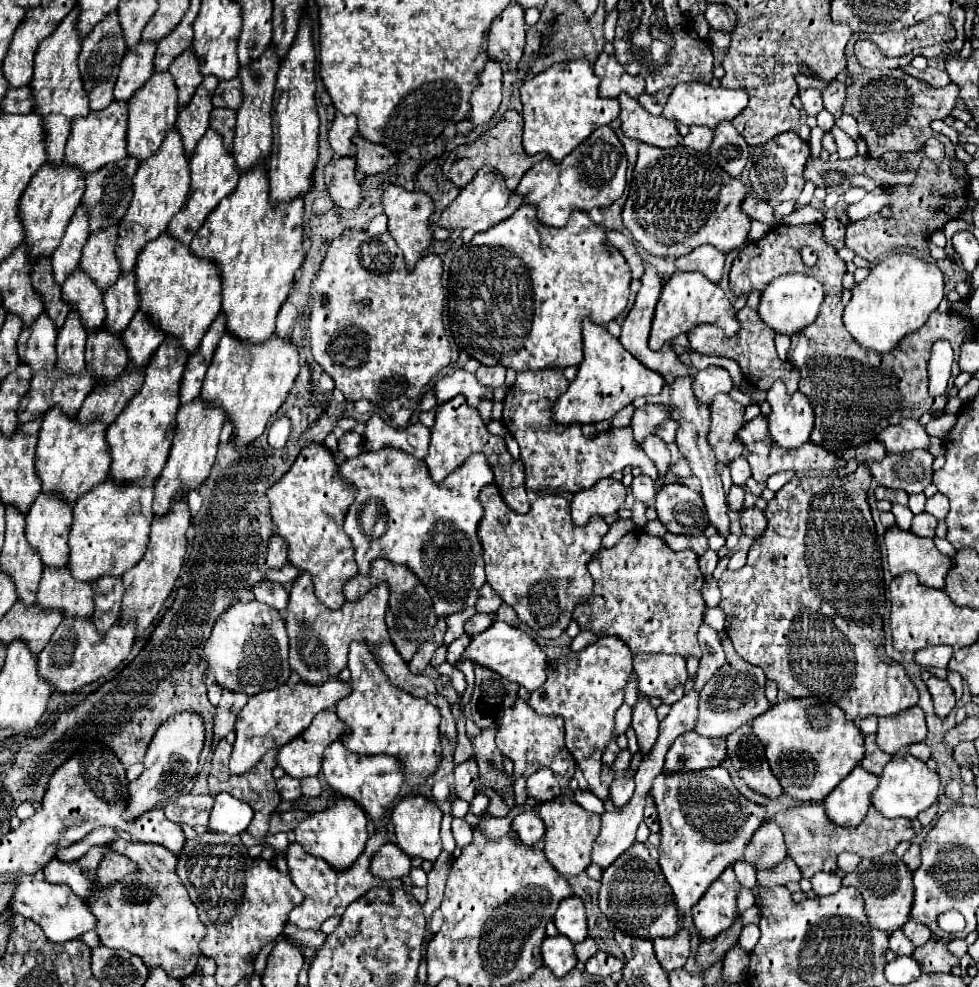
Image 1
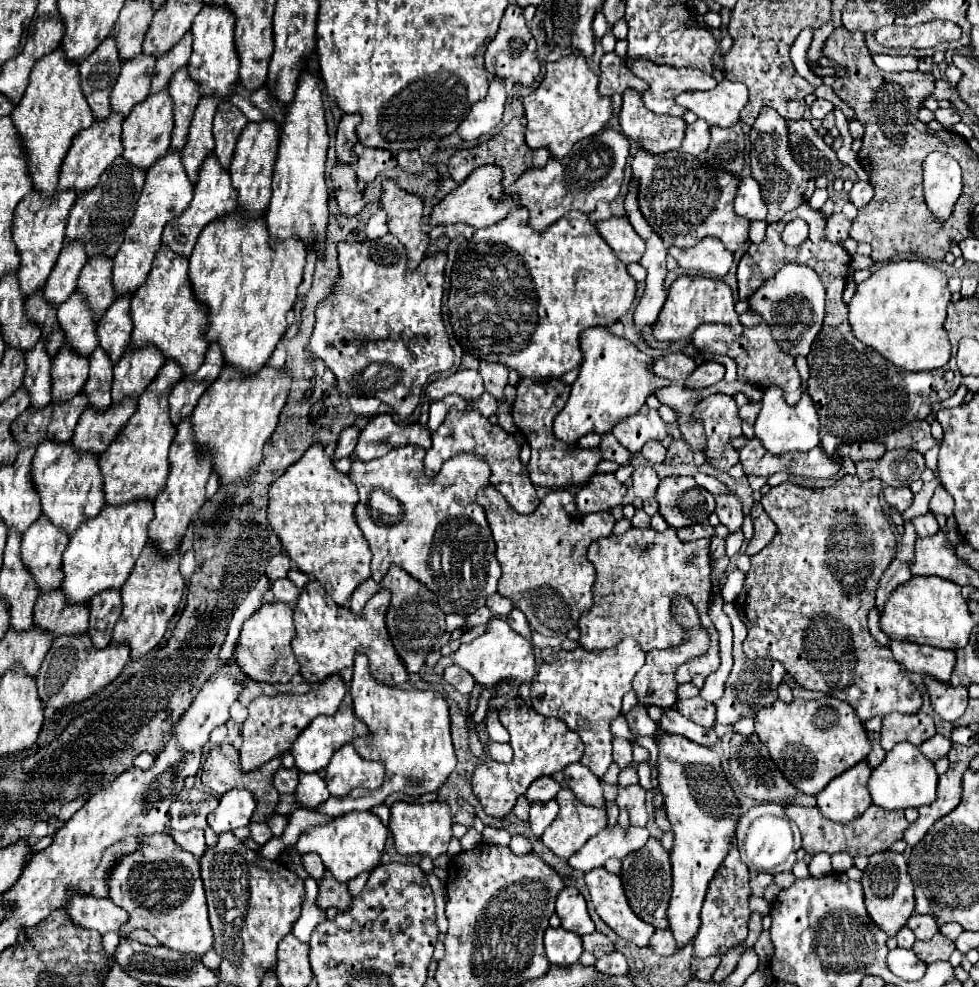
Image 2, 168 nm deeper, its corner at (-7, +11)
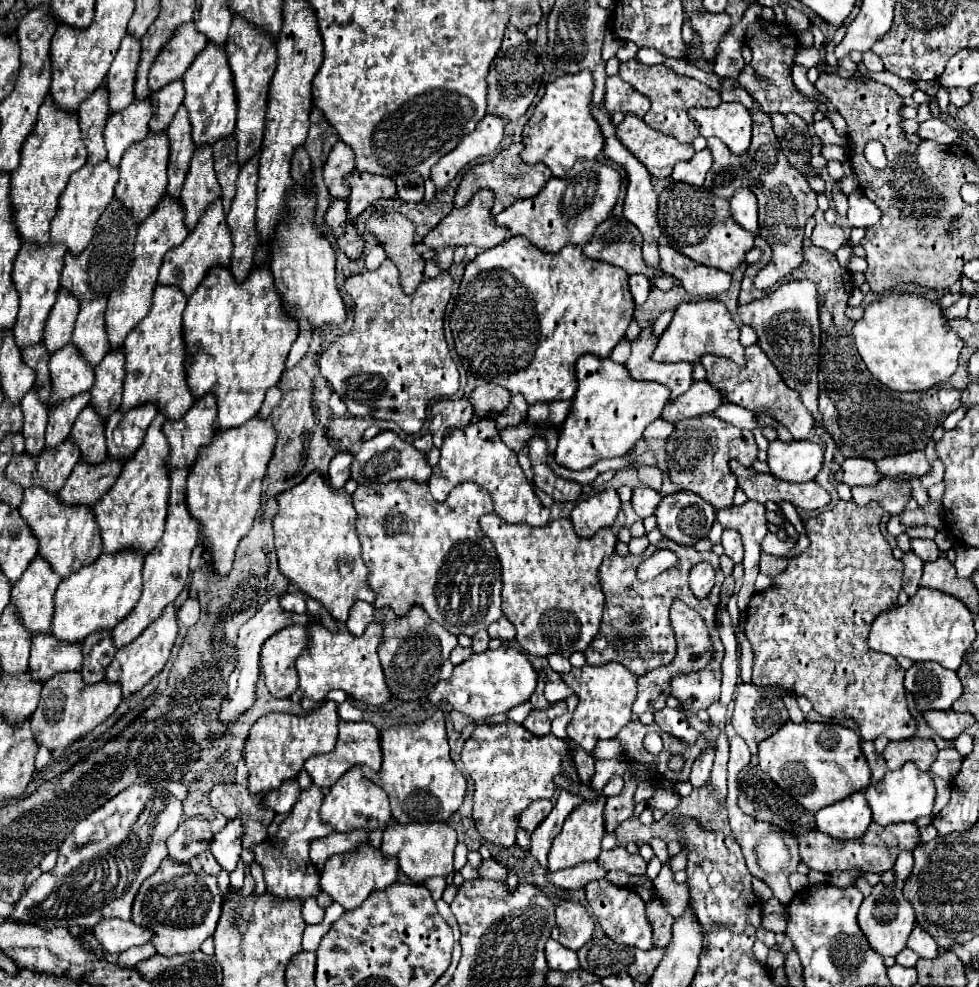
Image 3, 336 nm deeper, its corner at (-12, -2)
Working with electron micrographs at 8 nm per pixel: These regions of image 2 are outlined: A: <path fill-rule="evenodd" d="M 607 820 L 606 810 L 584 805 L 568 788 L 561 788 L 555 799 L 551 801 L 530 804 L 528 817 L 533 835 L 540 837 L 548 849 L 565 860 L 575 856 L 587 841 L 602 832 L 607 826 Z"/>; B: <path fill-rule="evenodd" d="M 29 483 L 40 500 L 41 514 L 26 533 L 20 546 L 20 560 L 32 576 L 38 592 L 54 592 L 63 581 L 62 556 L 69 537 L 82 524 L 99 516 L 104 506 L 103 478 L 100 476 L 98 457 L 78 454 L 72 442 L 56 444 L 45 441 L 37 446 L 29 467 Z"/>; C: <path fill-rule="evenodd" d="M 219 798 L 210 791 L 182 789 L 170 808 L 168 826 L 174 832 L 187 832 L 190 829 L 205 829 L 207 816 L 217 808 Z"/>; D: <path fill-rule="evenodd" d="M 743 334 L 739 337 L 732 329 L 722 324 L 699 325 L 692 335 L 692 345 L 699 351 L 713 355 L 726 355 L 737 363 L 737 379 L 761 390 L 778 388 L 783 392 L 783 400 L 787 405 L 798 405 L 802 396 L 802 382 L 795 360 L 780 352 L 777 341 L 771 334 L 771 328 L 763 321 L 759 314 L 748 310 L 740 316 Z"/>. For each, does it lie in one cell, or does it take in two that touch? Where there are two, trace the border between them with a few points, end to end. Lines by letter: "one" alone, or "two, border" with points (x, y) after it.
A: two, border (556, 799), (556, 815), (544, 829), (540, 838)
B: two, border (41, 512), (54, 525), (68, 537)
C: one
D: one

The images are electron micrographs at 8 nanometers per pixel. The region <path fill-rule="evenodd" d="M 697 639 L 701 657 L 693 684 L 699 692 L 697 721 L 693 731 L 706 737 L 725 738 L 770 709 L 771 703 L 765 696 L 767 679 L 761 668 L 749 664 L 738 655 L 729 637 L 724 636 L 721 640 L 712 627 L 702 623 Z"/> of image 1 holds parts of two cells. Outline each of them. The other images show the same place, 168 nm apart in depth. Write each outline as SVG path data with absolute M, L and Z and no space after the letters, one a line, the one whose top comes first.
M702 623L698 629L697 639L701 649L700 665L696 672L694 688L700 693L708 679L724 665L725 652L717 631Z
M729 637L721 640L725 652L725 662L714 673L705 686L701 687L697 705L697 721L693 731L711 738L725 738L744 724L753 722L771 707L765 696L766 676L764 671L749 664L738 655Z

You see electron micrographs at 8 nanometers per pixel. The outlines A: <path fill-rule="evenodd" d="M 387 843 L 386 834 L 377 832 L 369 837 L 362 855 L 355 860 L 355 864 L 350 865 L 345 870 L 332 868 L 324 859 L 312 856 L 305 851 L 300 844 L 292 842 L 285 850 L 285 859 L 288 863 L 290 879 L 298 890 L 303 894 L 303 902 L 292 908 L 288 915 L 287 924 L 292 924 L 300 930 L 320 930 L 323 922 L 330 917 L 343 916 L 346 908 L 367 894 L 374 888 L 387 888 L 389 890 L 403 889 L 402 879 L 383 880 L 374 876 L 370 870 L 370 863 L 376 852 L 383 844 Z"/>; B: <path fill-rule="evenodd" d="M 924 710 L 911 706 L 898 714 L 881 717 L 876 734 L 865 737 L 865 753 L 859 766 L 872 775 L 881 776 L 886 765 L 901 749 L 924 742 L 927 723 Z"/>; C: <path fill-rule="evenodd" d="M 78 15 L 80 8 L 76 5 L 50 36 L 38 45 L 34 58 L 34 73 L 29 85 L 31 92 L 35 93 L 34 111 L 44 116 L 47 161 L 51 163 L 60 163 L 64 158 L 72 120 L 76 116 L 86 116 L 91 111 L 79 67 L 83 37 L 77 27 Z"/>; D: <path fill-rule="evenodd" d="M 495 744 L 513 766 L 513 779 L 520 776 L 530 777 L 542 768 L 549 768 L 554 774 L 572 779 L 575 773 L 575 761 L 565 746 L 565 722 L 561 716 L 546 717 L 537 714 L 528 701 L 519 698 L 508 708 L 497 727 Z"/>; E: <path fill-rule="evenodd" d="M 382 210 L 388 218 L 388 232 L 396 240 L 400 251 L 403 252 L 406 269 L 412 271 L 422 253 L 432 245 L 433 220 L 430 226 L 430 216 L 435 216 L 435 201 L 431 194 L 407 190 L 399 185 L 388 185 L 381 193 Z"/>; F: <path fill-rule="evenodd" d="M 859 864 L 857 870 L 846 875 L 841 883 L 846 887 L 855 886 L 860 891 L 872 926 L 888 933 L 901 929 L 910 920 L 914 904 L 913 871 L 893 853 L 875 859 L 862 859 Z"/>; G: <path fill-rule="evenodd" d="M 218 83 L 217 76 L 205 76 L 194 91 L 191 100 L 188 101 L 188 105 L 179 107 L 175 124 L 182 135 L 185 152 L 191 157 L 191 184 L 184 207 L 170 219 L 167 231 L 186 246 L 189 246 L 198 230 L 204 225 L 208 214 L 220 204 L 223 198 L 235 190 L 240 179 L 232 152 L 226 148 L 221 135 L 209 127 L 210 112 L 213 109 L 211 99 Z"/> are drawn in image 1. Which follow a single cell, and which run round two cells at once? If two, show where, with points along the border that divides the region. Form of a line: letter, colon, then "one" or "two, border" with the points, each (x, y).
A: one
B: two, border (875, 734), (877, 745), (884, 752), (891, 755)
C: one
D: one
E: one
F: one
G: two, border (209, 127), (195, 144), (191, 156)

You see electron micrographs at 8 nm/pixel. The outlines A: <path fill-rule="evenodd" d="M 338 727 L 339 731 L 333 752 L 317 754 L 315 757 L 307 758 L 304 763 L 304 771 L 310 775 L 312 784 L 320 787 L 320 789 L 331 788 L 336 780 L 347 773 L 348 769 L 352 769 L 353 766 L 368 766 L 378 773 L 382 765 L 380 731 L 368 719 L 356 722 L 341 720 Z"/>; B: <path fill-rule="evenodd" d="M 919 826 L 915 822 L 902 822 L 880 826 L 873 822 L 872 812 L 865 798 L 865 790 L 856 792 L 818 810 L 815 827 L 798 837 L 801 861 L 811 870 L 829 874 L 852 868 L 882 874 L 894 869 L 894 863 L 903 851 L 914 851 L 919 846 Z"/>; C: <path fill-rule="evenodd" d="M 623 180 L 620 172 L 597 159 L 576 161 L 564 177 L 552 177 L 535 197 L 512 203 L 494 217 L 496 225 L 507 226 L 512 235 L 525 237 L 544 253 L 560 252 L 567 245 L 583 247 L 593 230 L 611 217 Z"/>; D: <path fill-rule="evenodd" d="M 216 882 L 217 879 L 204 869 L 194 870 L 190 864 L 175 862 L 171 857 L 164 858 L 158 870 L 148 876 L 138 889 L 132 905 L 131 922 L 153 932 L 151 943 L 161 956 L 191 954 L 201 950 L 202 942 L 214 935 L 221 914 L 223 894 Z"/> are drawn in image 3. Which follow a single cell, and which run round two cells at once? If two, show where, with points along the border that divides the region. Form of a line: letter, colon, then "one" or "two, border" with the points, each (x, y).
A: one
B: two, border (872, 820), (865, 831), (859, 837), (853, 839), (837, 839), (814, 827)
C: one
D: one

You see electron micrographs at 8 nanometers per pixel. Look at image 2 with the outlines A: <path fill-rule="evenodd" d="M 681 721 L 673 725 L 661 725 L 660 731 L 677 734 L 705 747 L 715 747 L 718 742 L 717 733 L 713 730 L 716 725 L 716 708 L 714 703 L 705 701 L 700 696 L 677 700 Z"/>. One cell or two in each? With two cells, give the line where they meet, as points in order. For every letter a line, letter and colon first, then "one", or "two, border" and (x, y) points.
A: two, border (680, 713), (702, 726), (712, 728)

